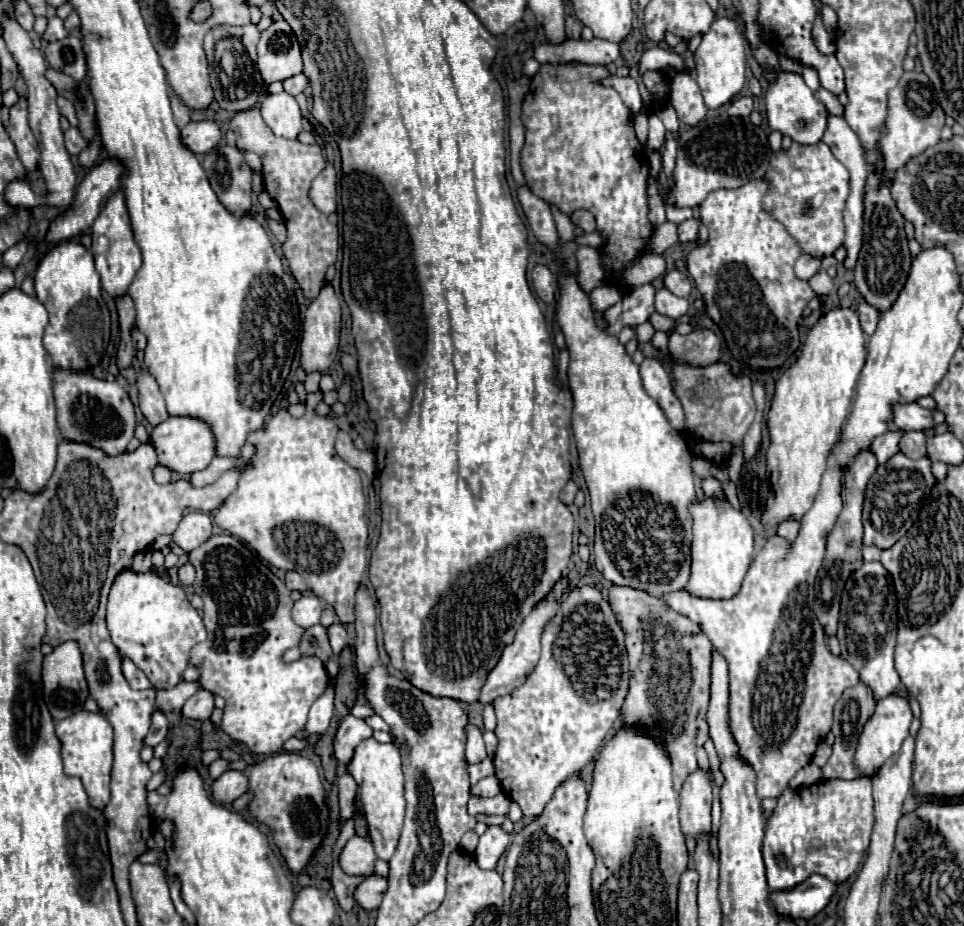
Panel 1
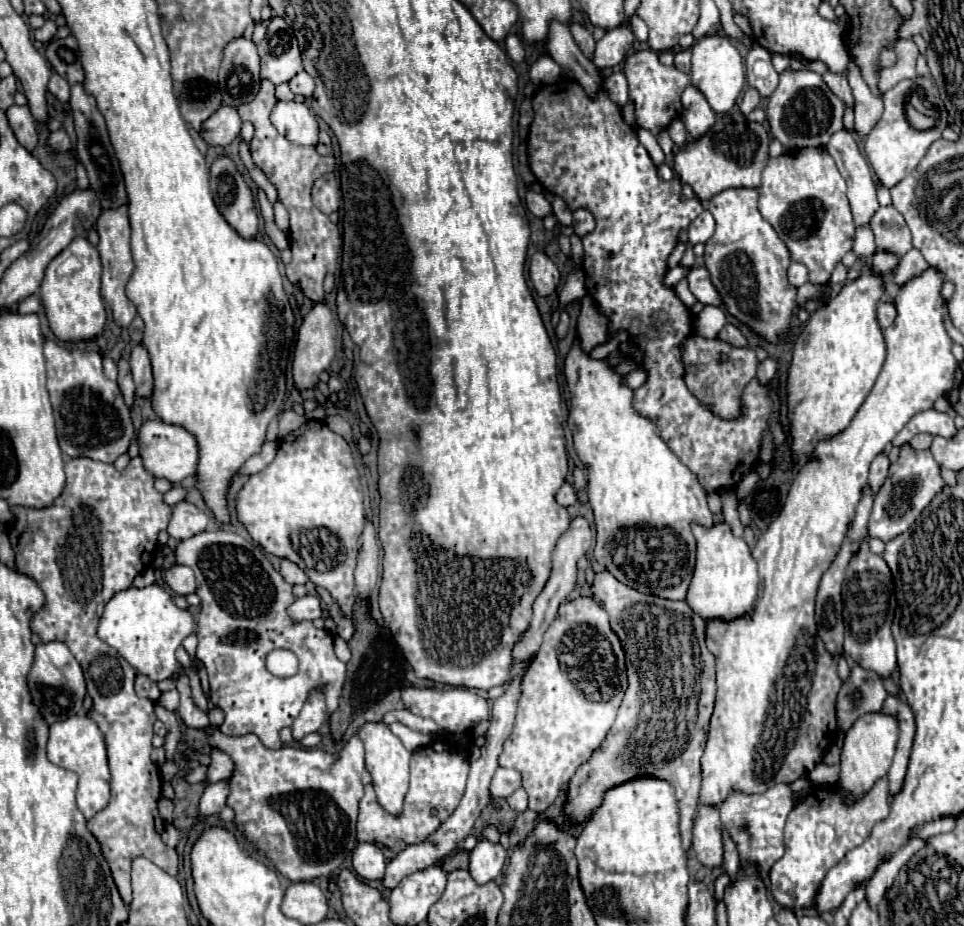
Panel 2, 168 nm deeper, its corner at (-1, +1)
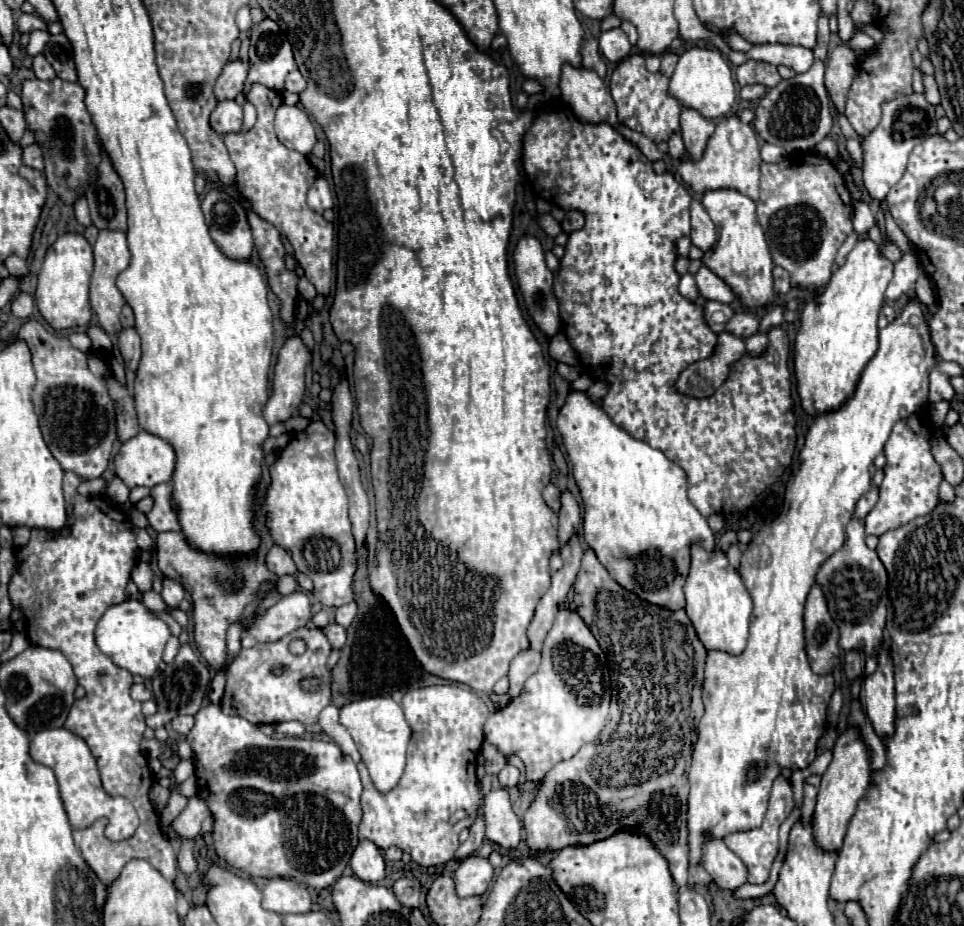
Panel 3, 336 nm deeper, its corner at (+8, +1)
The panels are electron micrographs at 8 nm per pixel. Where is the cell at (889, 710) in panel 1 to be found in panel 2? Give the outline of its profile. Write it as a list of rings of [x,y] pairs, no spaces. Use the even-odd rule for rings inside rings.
[[[877,711],[867,713],[865,717],[859,717],[853,723],[853,727],[845,735],[845,743],[841,749],[841,781],[837,785],[839,789],[845,789],[849,801],[861,797],[861,793],[867,793],[877,779],[887,775],[897,749],[897,739],[899,739],[899,727],[895,715]]]

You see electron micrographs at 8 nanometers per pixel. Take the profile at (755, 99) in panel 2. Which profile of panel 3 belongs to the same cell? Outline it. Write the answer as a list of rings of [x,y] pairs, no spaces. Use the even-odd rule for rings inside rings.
[[[756,83],[756,85],[746,85],[746,87],[742,87],[740,97],[742,97],[742,99],[748,99],[748,101],[756,101],[756,99],[760,99],[766,91],[768,91],[768,87],[766,87],[766,85],[760,85],[760,83]]]

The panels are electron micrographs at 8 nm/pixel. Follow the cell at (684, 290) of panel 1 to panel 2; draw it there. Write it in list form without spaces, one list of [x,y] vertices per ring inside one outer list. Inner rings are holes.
[[[705,267],[691,269],[687,281],[697,301],[701,301],[703,305],[721,305],[721,297],[717,297],[717,289],[713,289],[713,283],[709,281],[709,273]]]

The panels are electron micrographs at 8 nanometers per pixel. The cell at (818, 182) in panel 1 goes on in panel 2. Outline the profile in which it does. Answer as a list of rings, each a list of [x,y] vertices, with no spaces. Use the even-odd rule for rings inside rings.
[[[825,147],[771,157],[759,187],[759,211],[785,241],[791,259],[809,269],[811,283],[827,283],[833,267],[853,247],[855,225],[845,197],[845,179]]]

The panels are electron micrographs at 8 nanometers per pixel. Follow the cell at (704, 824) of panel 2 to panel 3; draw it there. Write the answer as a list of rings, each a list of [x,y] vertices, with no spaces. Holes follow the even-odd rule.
[[[708,837],[704,843],[702,867],[712,875],[720,889],[734,891],[748,881],[748,869],[720,839]]]

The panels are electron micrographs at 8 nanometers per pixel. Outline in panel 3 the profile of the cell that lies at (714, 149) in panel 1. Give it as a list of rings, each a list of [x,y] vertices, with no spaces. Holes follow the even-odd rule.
[[[724,117],[724,121],[716,123],[716,131],[706,145],[704,157],[700,161],[682,161],[678,173],[696,193],[706,193],[710,189],[736,189],[752,201],[758,201],[760,163],[760,145],[754,129],[744,123],[740,129],[738,117]]]

